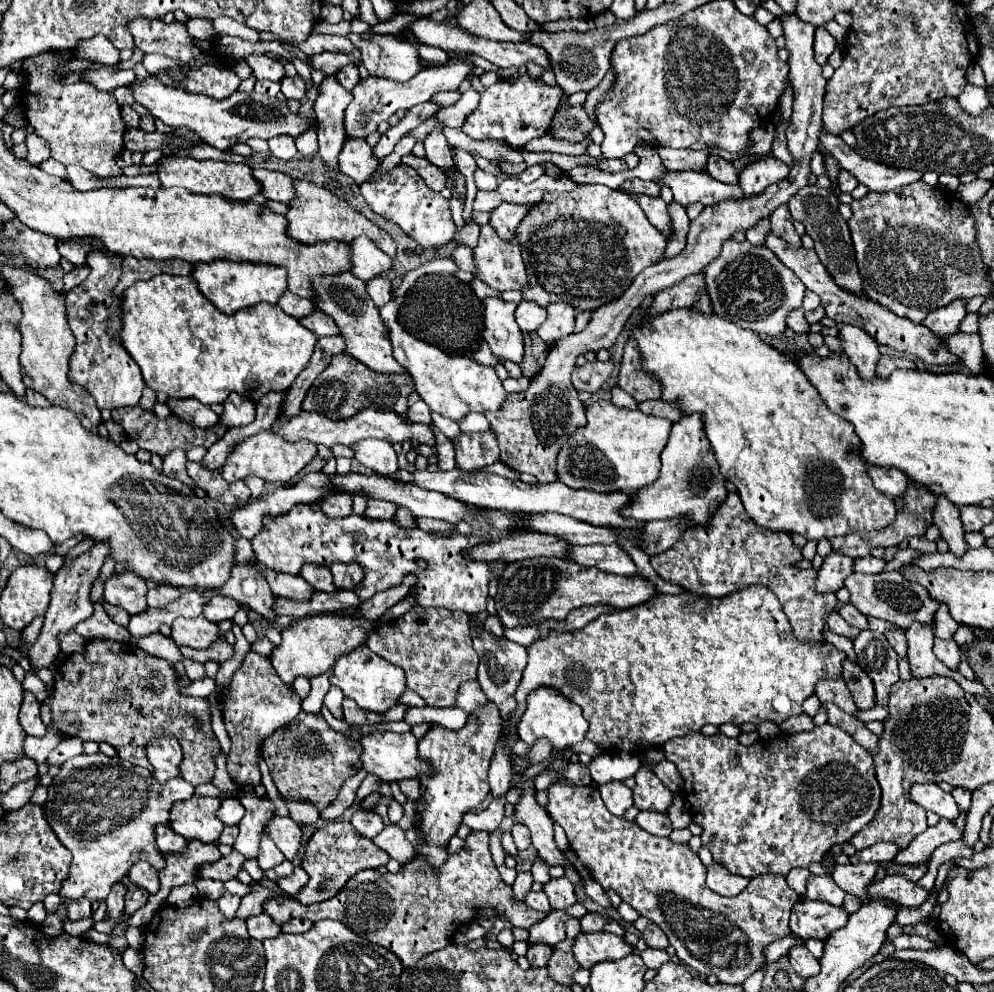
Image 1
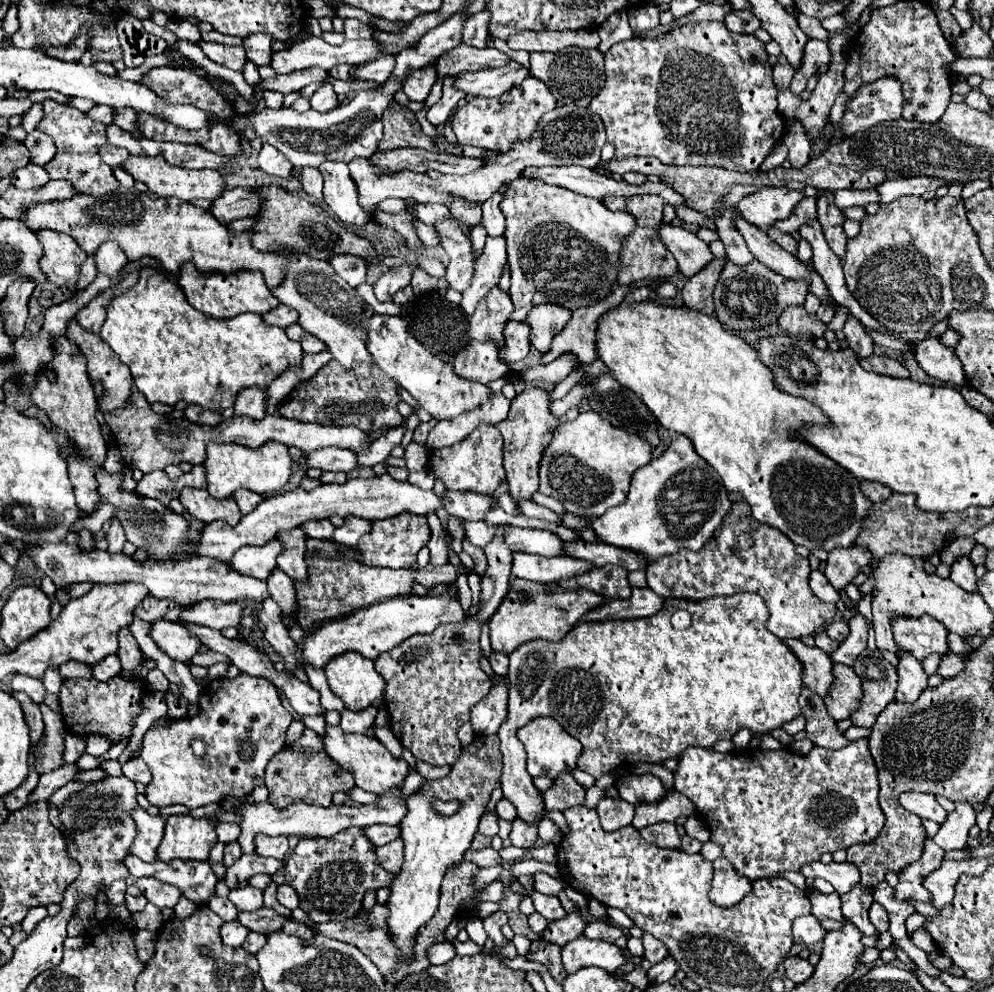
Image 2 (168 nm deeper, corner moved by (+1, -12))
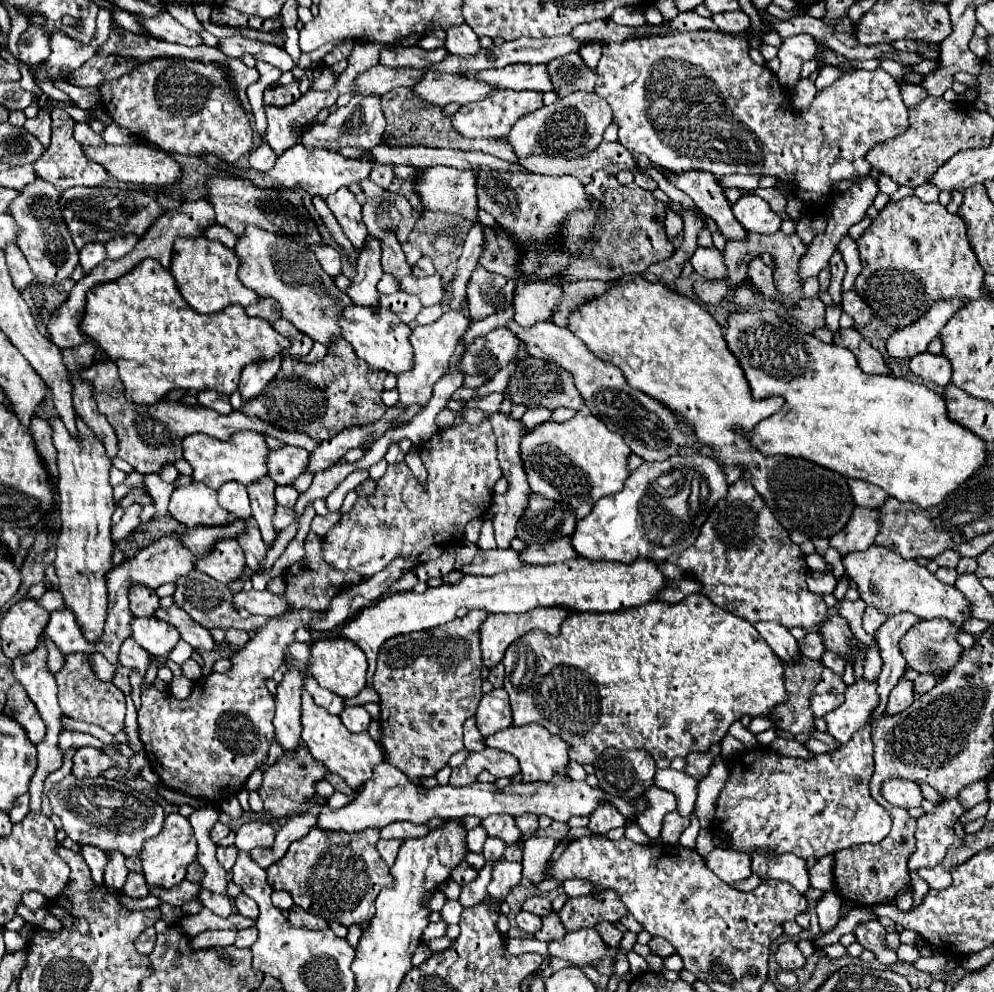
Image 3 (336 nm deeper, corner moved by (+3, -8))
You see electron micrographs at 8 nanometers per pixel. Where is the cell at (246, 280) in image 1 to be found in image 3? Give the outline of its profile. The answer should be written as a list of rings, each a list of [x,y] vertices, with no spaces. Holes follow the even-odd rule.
[[[178,237],[174,241],[174,253],[170,263],[170,273],[176,281],[178,291],[186,299],[186,303],[196,313],[216,313],[226,309],[232,303],[242,307],[258,301],[258,295],[242,285],[236,275],[238,259],[234,259],[234,251],[224,247],[218,241],[210,241],[206,237]]]

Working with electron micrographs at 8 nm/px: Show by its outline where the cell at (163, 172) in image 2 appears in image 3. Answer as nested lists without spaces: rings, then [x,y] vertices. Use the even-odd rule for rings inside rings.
[[[82,145],[82,151],[88,159],[100,163],[112,179],[122,181],[122,183],[164,187],[164,185],[172,185],[174,181],[182,177],[180,165],[166,151],[152,145],[102,145],[102,147]]]

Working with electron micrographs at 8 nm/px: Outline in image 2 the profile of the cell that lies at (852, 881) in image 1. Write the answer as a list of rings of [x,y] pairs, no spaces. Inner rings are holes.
[[[856,883],[848,893],[842,895],[842,915],[854,923],[864,935],[874,935],[876,927],[868,919],[868,909],[872,905],[872,889]]]

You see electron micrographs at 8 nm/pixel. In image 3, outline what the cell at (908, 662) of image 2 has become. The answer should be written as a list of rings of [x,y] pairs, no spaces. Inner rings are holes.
[[[900,679],[898,685],[892,689],[890,699],[888,699],[888,707],[886,707],[886,715],[896,715],[902,713],[906,707],[910,707],[914,701],[914,693],[912,693],[912,683],[906,679]]]

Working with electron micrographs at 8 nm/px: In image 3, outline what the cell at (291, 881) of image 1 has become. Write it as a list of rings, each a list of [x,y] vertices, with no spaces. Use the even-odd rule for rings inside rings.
[[[274,891],[272,893],[272,903],[278,909],[290,909],[294,905],[294,901],[290,899],[290,893],[284,893],[284,891]]]

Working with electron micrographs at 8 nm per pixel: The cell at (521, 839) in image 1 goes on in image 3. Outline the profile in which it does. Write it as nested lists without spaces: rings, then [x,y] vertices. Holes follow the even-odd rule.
[[[526,813],[526,815],[520,815],[516,817],[516,825],[522,833],[526,835],[534,835],[534,831],[538,829],[538,817],[532,815],[532,813]]]

